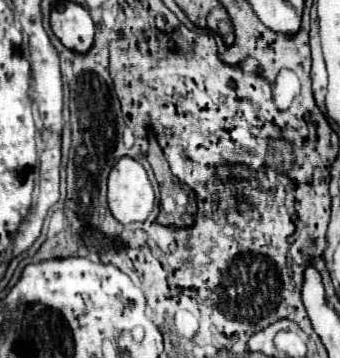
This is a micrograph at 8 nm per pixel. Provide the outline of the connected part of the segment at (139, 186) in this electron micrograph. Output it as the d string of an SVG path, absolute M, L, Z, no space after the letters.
M121 157L109 173L109 209L123 223L143 223L155 201L155 193L143 165L131 157Z

